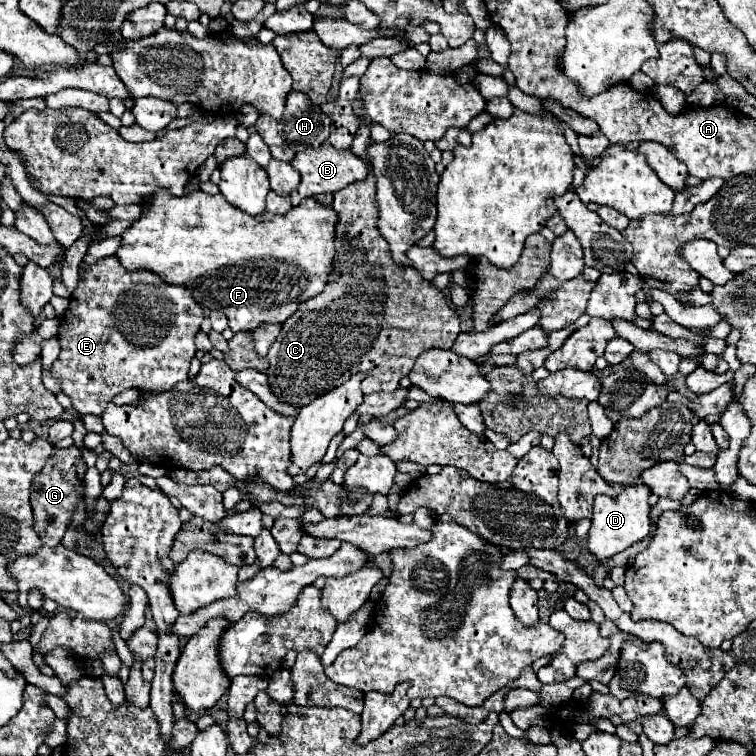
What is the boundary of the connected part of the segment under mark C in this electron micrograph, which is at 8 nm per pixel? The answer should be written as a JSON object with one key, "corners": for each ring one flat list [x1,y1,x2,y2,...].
{"corners":[[369,171,363,181,355,181,333,195,331,207,337,213,335,257,325,291,299,305,299,309,283,323,279,337,269,347,269,367,265,371,269,387,277,399,295,409,307,405,317,395,343,385,353,373,367,373,365,381,361,383,365,395,375,391,395,391,401,377,411,371,415,359,423,351,451,349,461,333,459,315,455,309,451,309,443,291,425,281,417,269,403,267,393,261,389,245,377,229,377,207,373,193,375,177]]}

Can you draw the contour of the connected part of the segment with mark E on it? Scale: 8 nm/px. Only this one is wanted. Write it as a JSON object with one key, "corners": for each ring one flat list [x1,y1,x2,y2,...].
{"corners":[[115,255,105,257,105,259,97,261,95,265,91,265,91,267,87,269,85,277,79,281,79,287,75,289,75,295,73,295,73,299,71,299,71,303,69,303,69,309,65,311,63,321,61,321,61,327,59,327,61,353,59,353,57,361,53,363,51,373,53,373,53,377,59,381,63,393,71,397,73,407,77,409,79,415,87,415,87,413,91,413,91,415,101,415,103,409,105,409,105,405,107,405,115,395,119,395,121,391,133,389,133,387,141,387,141,389,157,391,157,393,159,393,159,391,169,391,169,389,173,389,175,383,189,379,189,365,191,365,191,359,195,357,195,343,193,343,193,339,195,339,195,335,197,335,197,331,199,331,199,325,201,325,203,317,205,317,205,315,203,315,201,307,193,301,189,289,177,287,177,285,169,285,169,283,161,281,155,273,149,273,149,271,129,273,129,271,121,269,121,265,119,265,119,261,115,259]]}

